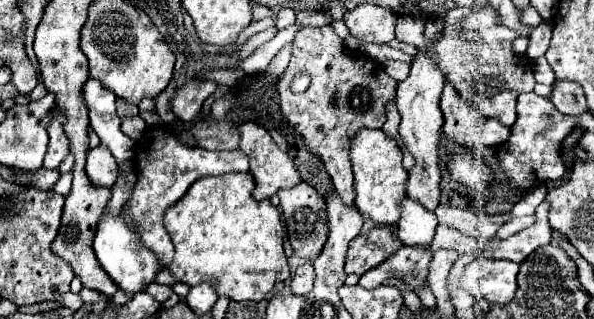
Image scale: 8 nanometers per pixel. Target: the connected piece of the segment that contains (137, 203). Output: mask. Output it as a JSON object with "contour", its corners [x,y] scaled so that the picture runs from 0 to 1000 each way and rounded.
{"contour":[[[251,404],[227,448],[227,517],[231,517],[231,574],[224,592],[224,618],[214,649],[214,674],[227,693],[231,724],[237,730],[241,762],[261,787],[261,799],[285,831],[291,806],[291,762],[274,705],[274,668],[295,630],[308,618],[308,605],[345,549],[375,549],[389,536],[419,536],[419,498],[406,467],[396,473],[345,473],[335,461],[311,461],[291,423],[274,404]]]}

